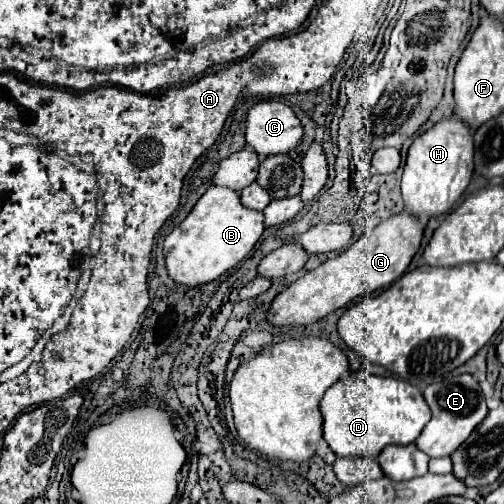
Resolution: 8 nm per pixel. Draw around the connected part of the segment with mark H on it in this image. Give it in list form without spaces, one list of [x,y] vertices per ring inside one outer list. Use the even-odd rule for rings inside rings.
[[[455,114],[443,118],[429,130],[421,132],[407,154],[401,178],[401,192],[405,210],[415,216],[433,218],[447,212],[465,192],[473,174],[473,132]]]

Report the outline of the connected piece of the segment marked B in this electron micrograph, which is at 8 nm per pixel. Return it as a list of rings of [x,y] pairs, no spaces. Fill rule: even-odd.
[[[211,186],[193,206],[189,216],[165,238],[165,260],[169,276],[185,286],[199,286],[217,280],[253,250],[265,230],[263,220],[265,218],[261,212],[249,210],[241,204],[239,192]]]

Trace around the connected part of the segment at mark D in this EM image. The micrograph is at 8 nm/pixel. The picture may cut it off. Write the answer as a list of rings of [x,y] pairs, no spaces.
[[[355,372],[327,388],[321,400],[323,438],[337,456],[377,456],[387,444],[411,444],[431,420],[431,410],[419,392],[401,378]]]

